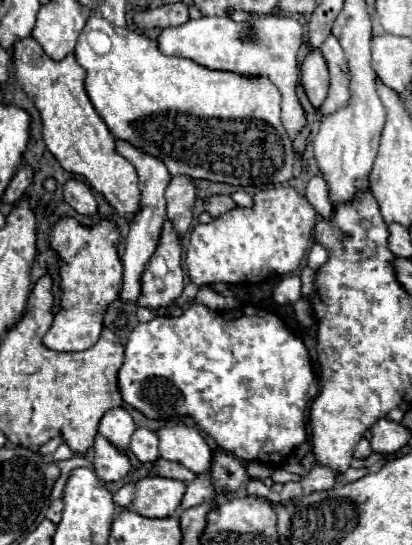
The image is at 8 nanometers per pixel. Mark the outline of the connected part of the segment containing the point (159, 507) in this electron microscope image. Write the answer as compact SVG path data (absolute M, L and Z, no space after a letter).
M145 476L135 484L133 510L147 518L167 518L179 512L179 504L185 494L181 480Z

